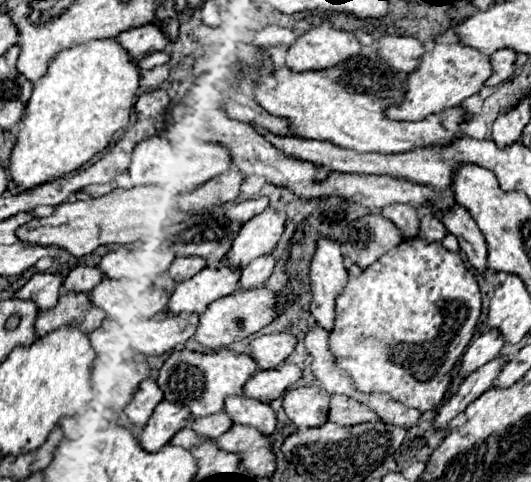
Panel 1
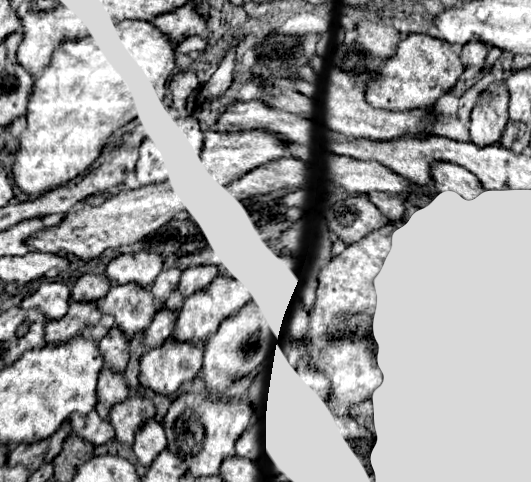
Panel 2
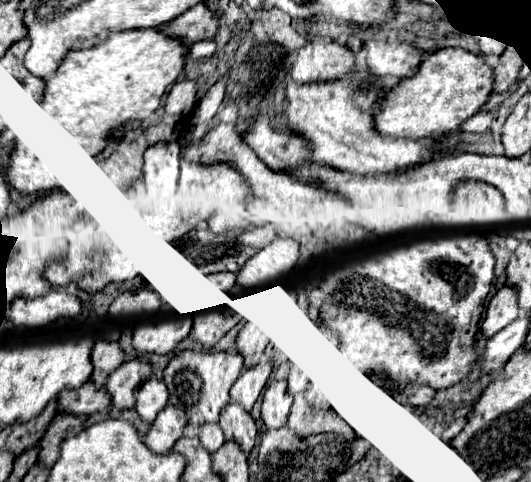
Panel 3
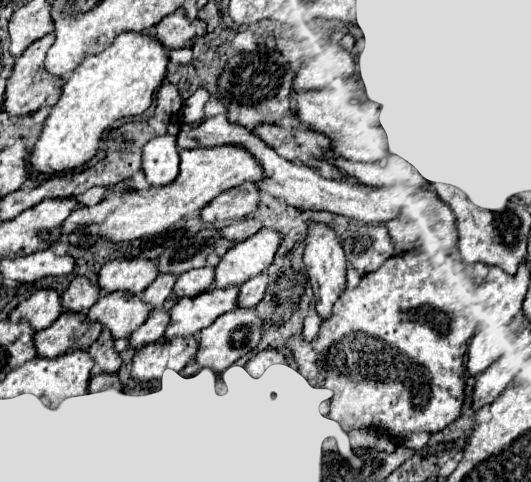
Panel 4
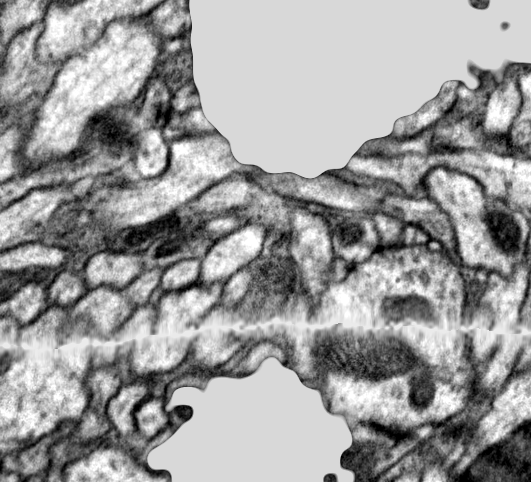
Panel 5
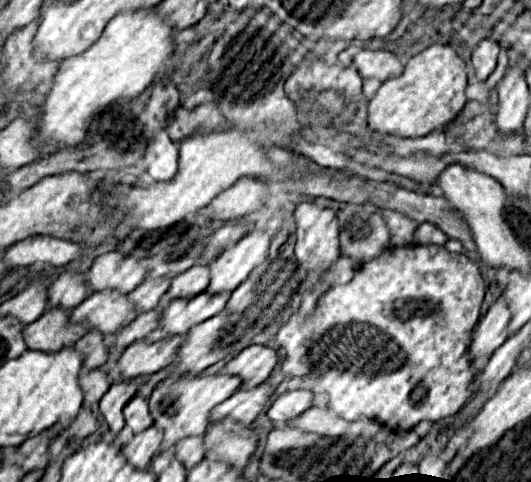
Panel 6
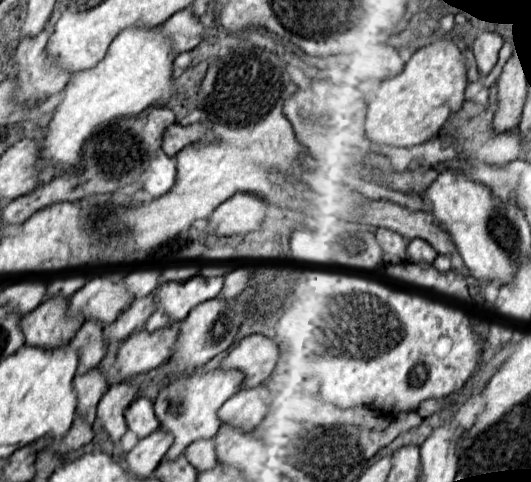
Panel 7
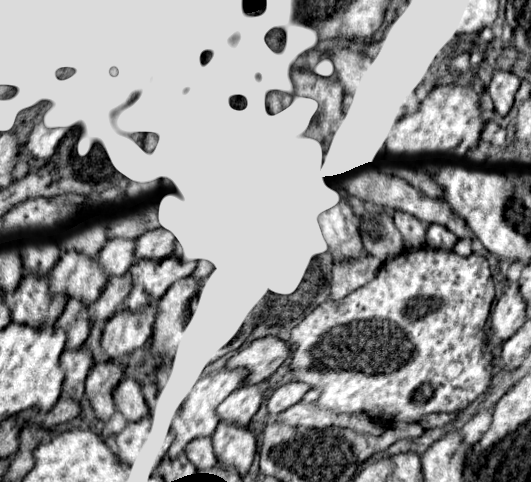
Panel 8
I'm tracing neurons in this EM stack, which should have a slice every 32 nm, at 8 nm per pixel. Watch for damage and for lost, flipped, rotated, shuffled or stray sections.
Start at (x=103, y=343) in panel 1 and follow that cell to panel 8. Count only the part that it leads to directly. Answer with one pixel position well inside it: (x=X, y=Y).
(x=75, y=323)

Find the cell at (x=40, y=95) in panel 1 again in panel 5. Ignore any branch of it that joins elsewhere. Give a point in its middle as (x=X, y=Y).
(x=113, y=71)

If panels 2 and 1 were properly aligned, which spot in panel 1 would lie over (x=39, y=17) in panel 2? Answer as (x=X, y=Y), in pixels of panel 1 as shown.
(x=40, y=26)

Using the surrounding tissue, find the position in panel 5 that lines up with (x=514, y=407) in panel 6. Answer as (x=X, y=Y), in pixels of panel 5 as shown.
(x=523, y=404)

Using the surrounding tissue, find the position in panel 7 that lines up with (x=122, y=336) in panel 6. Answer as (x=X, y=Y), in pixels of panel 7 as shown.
(x=123, y=323)

